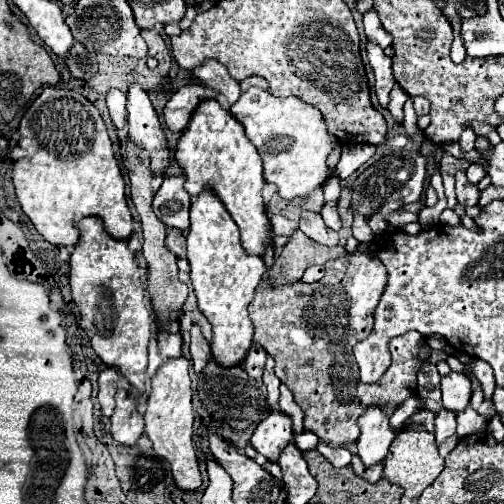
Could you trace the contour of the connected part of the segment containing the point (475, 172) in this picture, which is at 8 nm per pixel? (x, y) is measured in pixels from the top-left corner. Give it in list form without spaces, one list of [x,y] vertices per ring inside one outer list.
[[[474,162],[474,164],[468,166],[466,174],[468,174],[468,182],[470,182],[470,184],[478,184],[478,182],[486,176],[486,170],[482,168],[482,164],[476,164],[476,162]]]

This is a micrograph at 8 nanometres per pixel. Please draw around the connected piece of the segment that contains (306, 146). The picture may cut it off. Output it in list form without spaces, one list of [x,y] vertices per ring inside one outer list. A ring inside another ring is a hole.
[[[250,88],[230,110],[238,116],[246,128],[246,136],[262,156],[266,182],[276,184],[282,198],[306,198],[316,188],[322,188],[328,178],[336,176],[336,168],[330,168],[326,162],[340,142],[332,132],[328,132],[324,116],[316,106],[298,98],[276,98],[266,90]]]

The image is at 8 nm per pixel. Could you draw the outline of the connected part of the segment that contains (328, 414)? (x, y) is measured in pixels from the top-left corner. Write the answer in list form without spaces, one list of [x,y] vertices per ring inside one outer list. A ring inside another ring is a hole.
[[[346,254],[342,258],[326,262],[324,266],[326,266],[324,278],[314,284],[298,280],[292,284],[272,286],[268,278],[262,278],[262,282],[256,288],[254,300],[248,306],[248,314],[254,326],[254,344],[262,346],[274,358],[276,376],[292,390],[296,404],[304,412],[304,430],[314,432],[322,442],[328,442],[332,446],[342,446],[342,444],[354,444],[358,440],[360,432],[356,420],[368,406],[380,406],[382,412],[386,412],[386,416],[392,416],[406,398],[412,396],[420,398],[416,390],[416,374],[420,366],[428,362],[432,348],[428,346],[426,338],[417,331],[407,332],[400,337],[400,340],[393,339],[390,342],[390,354],[392,354],[390,368],[384,372],[380,382],[362,384],[358,380],[356,362],[352,362],[352,346],[368,338],[374,328],[374,310],[386,288],[388,270],[380,262],[380,258],[374,258],[370,254]]]

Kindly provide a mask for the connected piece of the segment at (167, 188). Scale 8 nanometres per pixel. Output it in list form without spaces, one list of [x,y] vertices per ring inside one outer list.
[[[168,176],[164,178],[160,190],[154,196],[154,212],[156,216],[170,228],[188,230],[188,208],[190,194],[184,190],[184,176]]]

